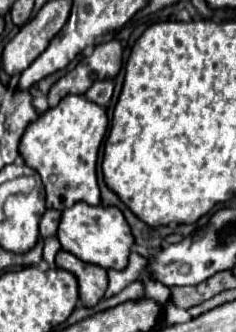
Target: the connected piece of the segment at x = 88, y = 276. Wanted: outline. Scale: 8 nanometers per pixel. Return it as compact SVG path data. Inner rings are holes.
M67 250L57 252L57 266L73 272L79 280L79 296L85 306L95 306L107 290L107 270L95 264L87 264Z

